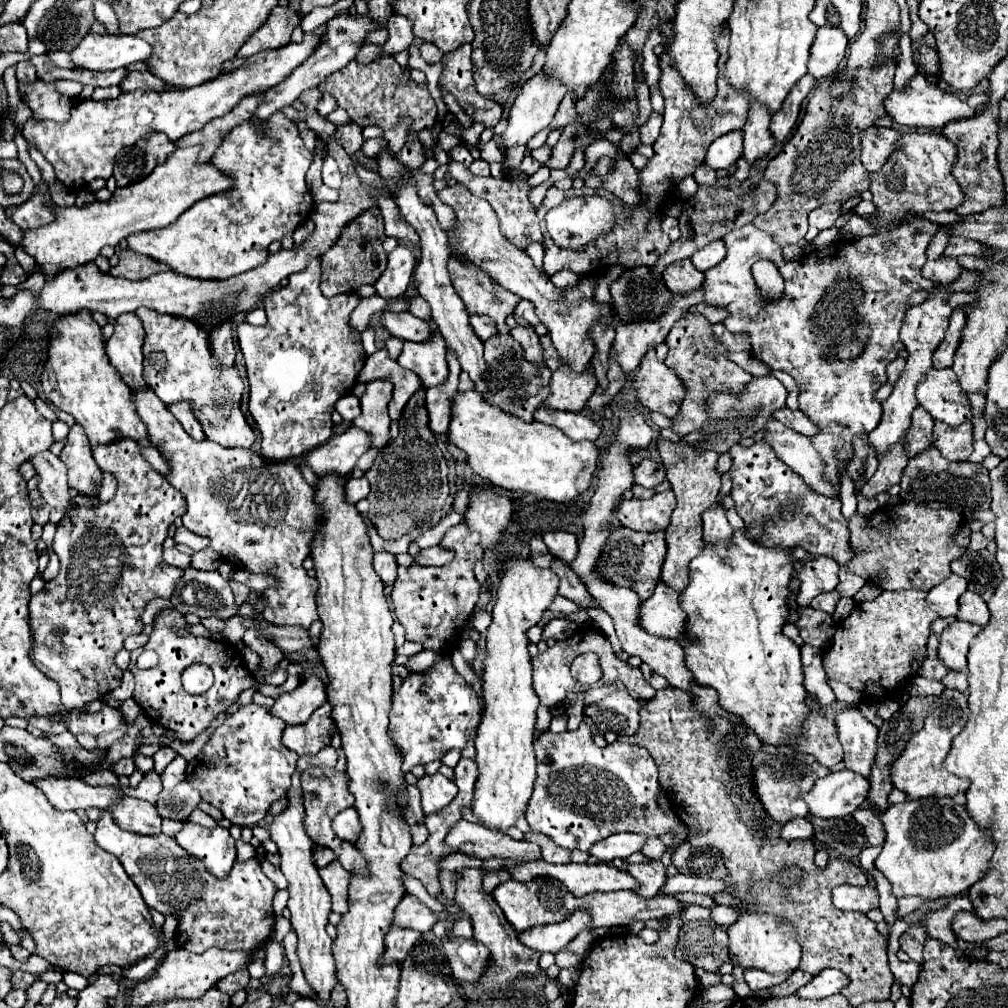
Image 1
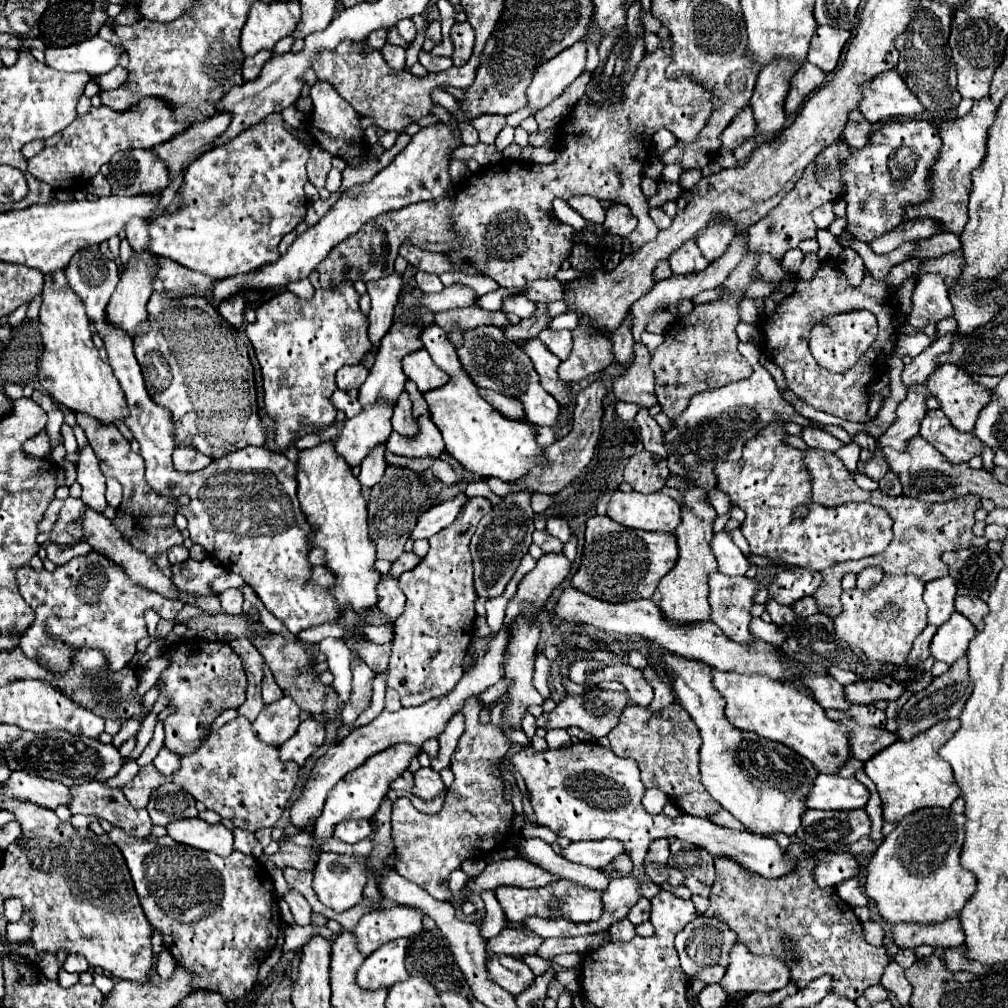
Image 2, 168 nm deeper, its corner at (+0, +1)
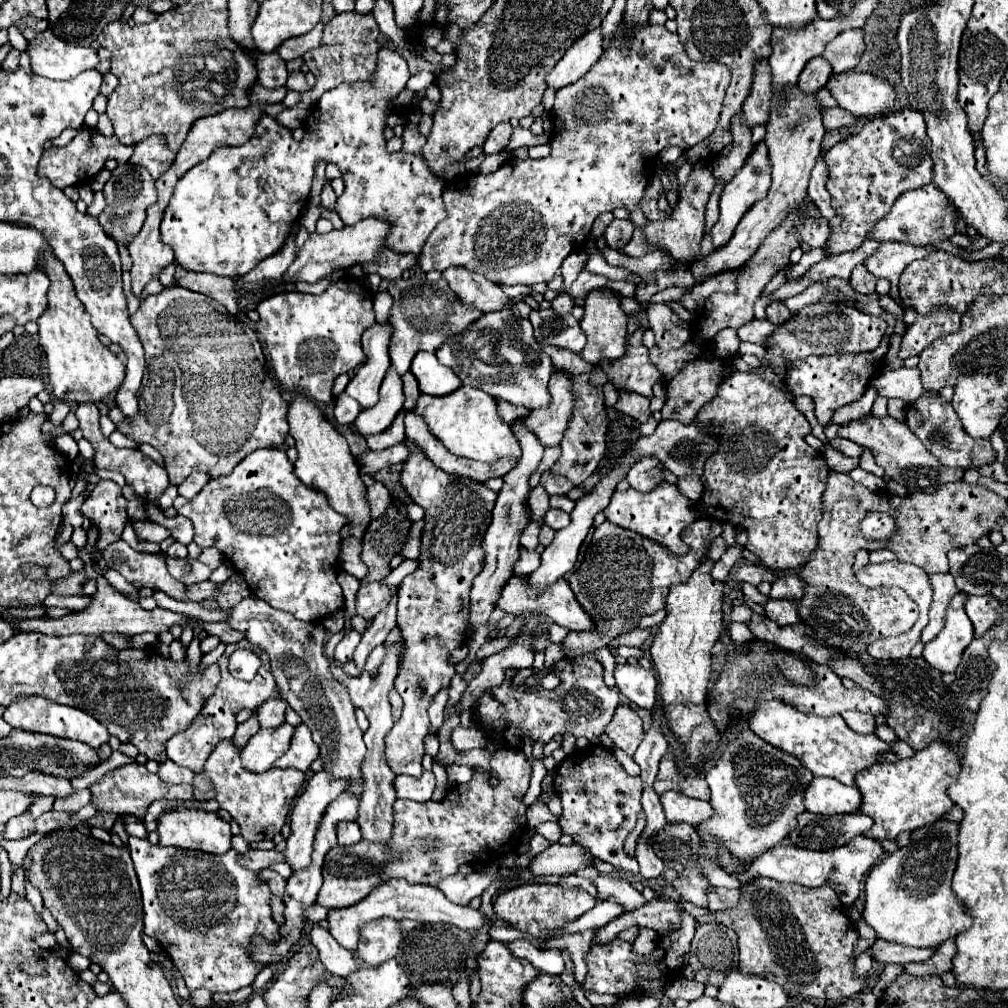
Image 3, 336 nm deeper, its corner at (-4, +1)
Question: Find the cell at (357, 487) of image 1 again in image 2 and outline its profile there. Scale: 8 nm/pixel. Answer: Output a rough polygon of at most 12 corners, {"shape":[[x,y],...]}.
{"shape":[[386,441],[378,443],[360,465],[362,487],[374,487],[388,465]]}

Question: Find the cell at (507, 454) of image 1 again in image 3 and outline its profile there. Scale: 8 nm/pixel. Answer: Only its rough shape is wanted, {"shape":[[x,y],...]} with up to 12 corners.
{"shape":[[482,389],[421,394],[416,413],[458,457],[518,465],[518,439]]}

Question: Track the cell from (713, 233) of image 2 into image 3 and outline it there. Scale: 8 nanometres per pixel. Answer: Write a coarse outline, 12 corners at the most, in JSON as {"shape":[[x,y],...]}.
{"shape":[[764,143],[724,185],[720,219],[710,229],[714,249],[770,187]]}

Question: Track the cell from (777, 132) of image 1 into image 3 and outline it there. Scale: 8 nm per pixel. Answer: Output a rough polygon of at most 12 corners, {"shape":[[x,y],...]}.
{"shape":[[822,57],[804,67],[798,87],[816,95],[832,77],[832,67]]}

